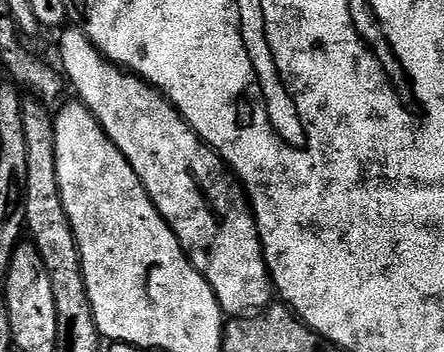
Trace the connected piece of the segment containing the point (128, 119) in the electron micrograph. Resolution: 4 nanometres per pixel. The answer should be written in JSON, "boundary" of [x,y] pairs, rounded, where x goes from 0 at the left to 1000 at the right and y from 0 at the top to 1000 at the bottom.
{"boundary":[[[149,80],[146,97],[137,105],[137,185],[142,216],[169,261],[171,284],[189,293],[209,324],[214,338],[232,361],[232,372],[241,372],[245,392],[259,406],[259,418],[268,418],[268,429],[277,429],[277,440],[286,452],[286,463],[295,463],[295,474],[304,486],[304,497],[313,497],[313,509],[322,520],[322,531],[331,543],[331,554],[349,577],[349,588],[358,599],[358,611],[367,611],[372,631],[385,645],[385,656],[408,685],[408,699],[417,722],[426,727],[426,741],[448,770],[448,781],[457,781],[457,793],[466,793],[466,804],[475,815],[475,827],[484,827],[484,849],[498,864],[498,886],[507,895],[568,895],[604,869],[617,852],[619,824],[610,807],[606,761],[597,744],[597,705],[588,699],[588,670],[579,653],[579,625],[570,619],[570,585],[561,577],[561,563],[552,543],[552,528],[534,509],[532,491],[507,466],[486,429],[446,389],[444,375],[430,364],[408,335],[408,321],[390,301],[345,241],[333,241],[318,219],[302,219],[297,207],[279,199],[268,185],[243,173],[205,122],[205,111],[180,80]]]}

